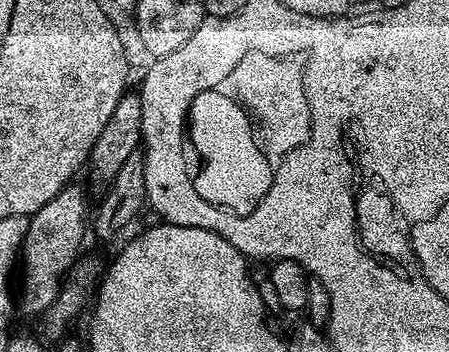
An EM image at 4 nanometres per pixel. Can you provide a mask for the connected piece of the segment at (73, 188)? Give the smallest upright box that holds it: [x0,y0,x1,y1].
[17,184,89,315]

